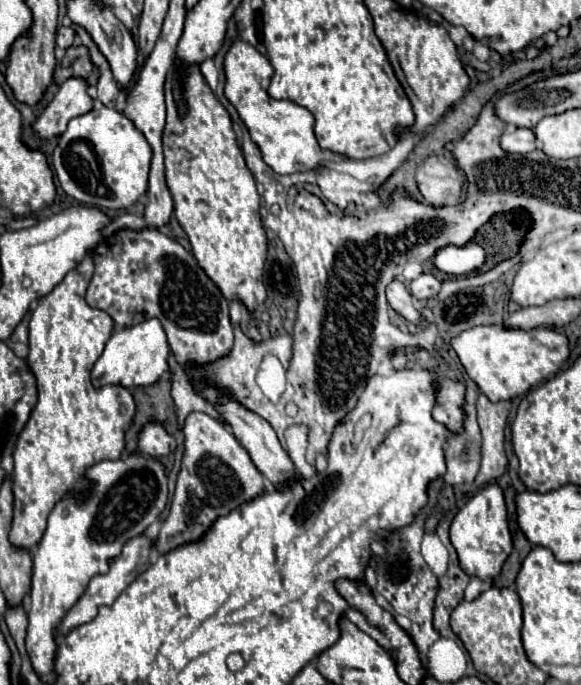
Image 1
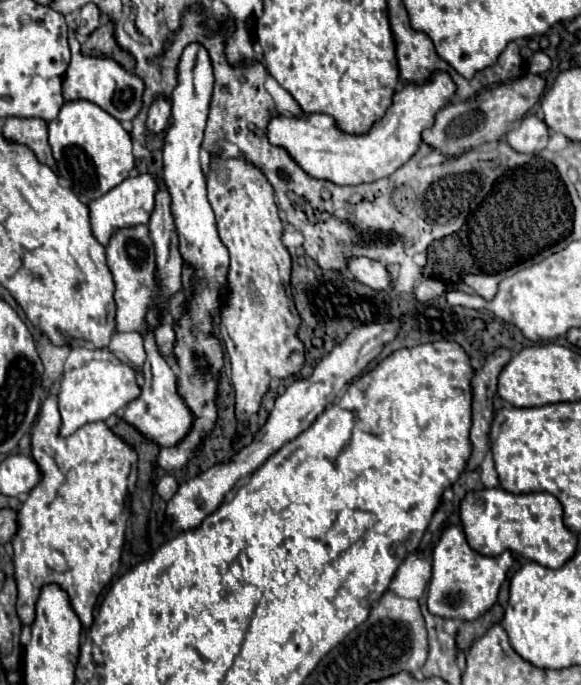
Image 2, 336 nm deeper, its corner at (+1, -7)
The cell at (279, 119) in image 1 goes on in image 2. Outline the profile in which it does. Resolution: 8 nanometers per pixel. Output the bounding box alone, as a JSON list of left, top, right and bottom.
[268,72,456,186]

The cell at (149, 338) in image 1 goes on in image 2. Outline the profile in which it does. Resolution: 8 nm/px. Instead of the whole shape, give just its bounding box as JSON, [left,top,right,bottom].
[58,360,140,436]

